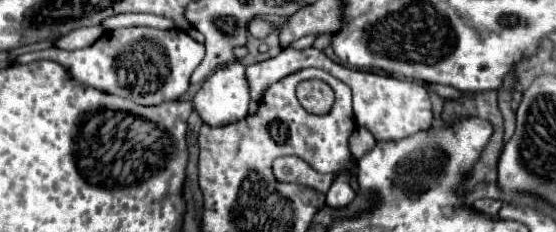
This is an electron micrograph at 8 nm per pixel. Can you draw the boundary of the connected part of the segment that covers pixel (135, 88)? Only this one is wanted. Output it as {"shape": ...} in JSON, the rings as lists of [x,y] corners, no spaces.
{"shape":[[[123,27],[105,31],[93,45],[65,51],[65,49],[45,49],[19,55],[17,63],[33,63],[41,59],[55,61],[63,65],[73,79],[95,89],[121,95],[141,105],[159,105],[163,101],[179,99],[187,87],[189,77],[205,57],[205,45],[191,39],[181,29],[153,29],[153,27]]]}

